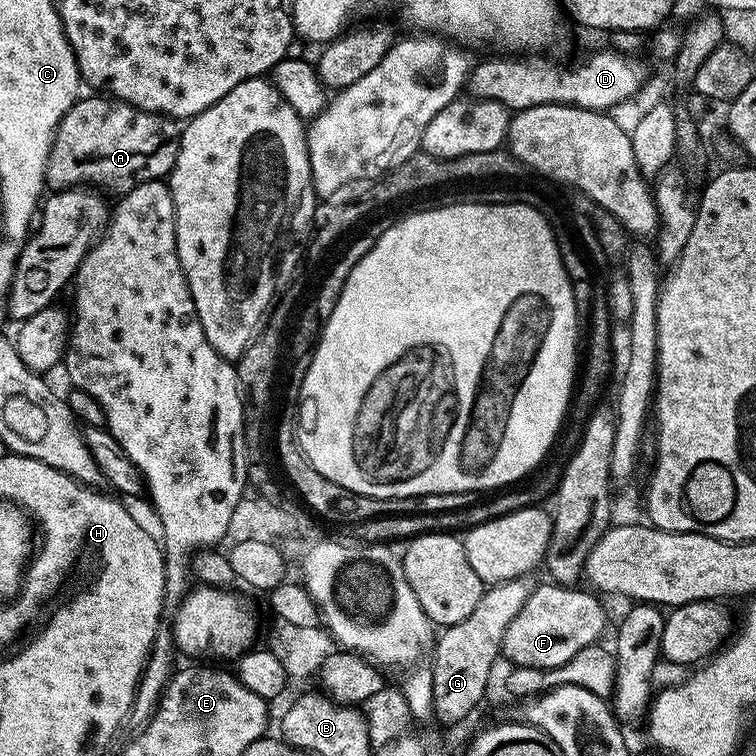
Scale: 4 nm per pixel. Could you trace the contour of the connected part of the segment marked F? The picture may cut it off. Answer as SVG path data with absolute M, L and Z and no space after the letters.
M555 582L537 583L526 606L518 610L514 622L506 629L503 659L518 667L556 668L570 661L580 650L589 650L604 636L608 628L608 612L599 595L583 592L580 586Z

